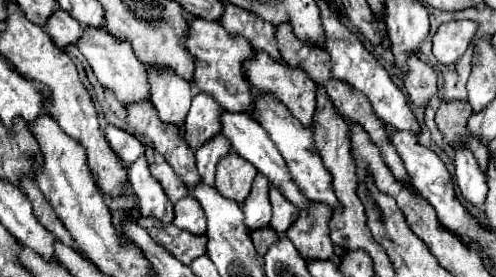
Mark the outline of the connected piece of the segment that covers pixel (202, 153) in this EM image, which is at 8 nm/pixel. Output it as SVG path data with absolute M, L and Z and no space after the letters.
M218 133L218 137L212 137L202 145L202 149L196 149L196 163L198 171L202 175L202 181L206 185L214 185L214 175L216 175L216 163L230 153L230 141Z

